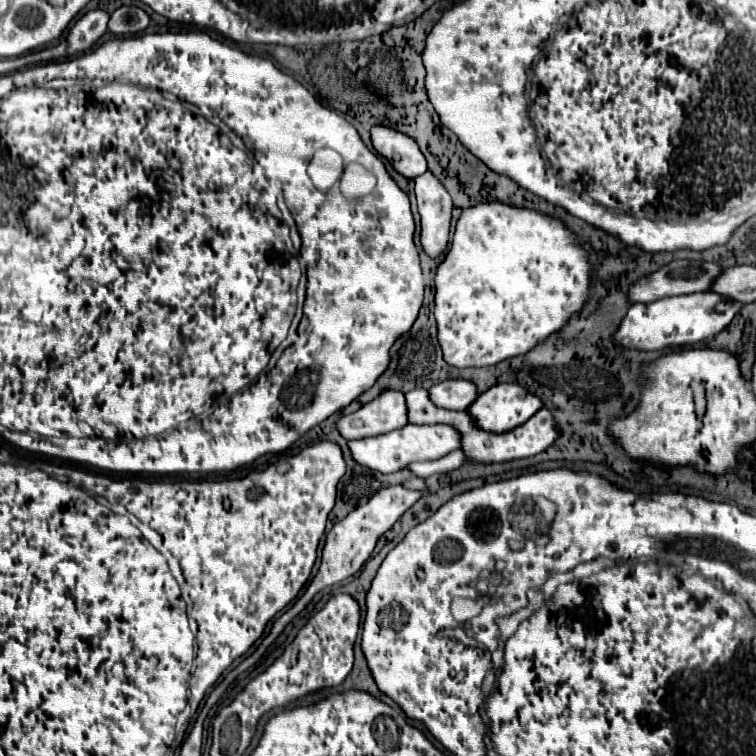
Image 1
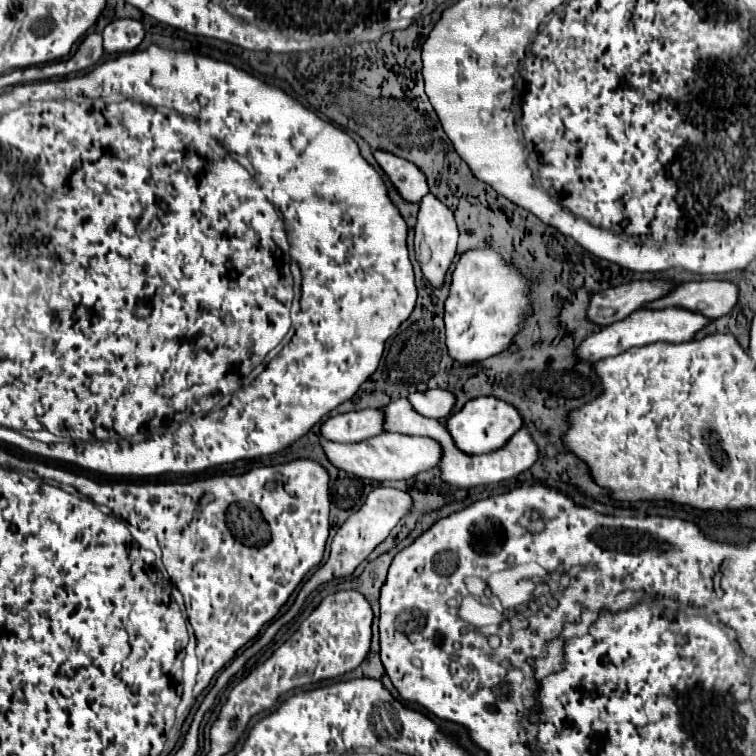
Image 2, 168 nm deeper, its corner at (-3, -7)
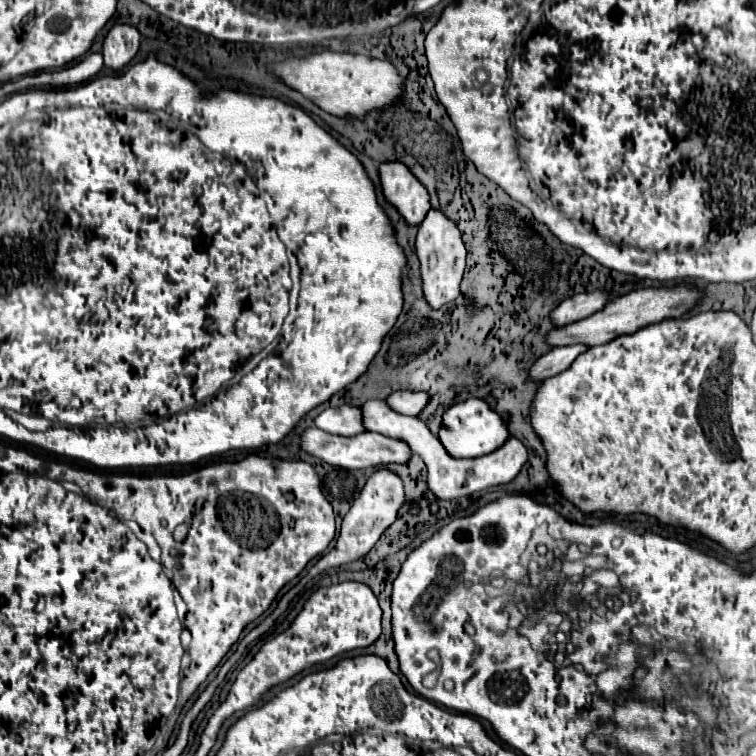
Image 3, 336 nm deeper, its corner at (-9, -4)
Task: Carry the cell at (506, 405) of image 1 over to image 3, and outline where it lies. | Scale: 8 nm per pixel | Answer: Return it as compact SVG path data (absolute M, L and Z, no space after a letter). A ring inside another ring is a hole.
M468 398L466 402L454 404L442 420L442 428L438 432L440 442L448 450L448 454L456 458L474 458L474 456L484 456L486 452L498 450L508 438L510 432L506 430L506 422L502 416L482 398Z

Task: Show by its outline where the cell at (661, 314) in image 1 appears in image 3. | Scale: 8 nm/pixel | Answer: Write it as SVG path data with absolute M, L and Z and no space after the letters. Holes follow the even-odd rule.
M572 344L572 346L562 346L562 348L554 348L552 352L548 352L544 358L536 360L536 364L530 370L530 376L534 380L544 380L550 376L556 376L564 370L568 370L572 366L572 362L584 354L586 350L590 350L590 346L584 344Z

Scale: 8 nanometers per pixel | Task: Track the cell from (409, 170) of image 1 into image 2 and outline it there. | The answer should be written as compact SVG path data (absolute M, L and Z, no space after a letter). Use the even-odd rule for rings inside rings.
M374 151L374 157L382 171L388 175L392 185L398 189L400 197L408 203L420 203L420 199L428 193L426 177L420 169L416 169L414 163L404 161L396 155L390 155L386 151Z

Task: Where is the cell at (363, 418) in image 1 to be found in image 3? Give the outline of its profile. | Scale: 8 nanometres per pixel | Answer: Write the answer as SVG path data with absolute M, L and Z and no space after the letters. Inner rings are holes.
M344 404L340 408L326 408L314 424L322 428L324 432L338 434L338 436L356 436L364 432L364 422L362 422L362 408Z

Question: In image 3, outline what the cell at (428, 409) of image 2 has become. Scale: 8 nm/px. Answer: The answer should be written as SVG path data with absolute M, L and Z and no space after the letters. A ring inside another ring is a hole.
M400 390L400 392L392 392L388 396L388 402L400 414L418 416L426 408L426 404L430 402L430 394L428 392L408 392L408 390Z

